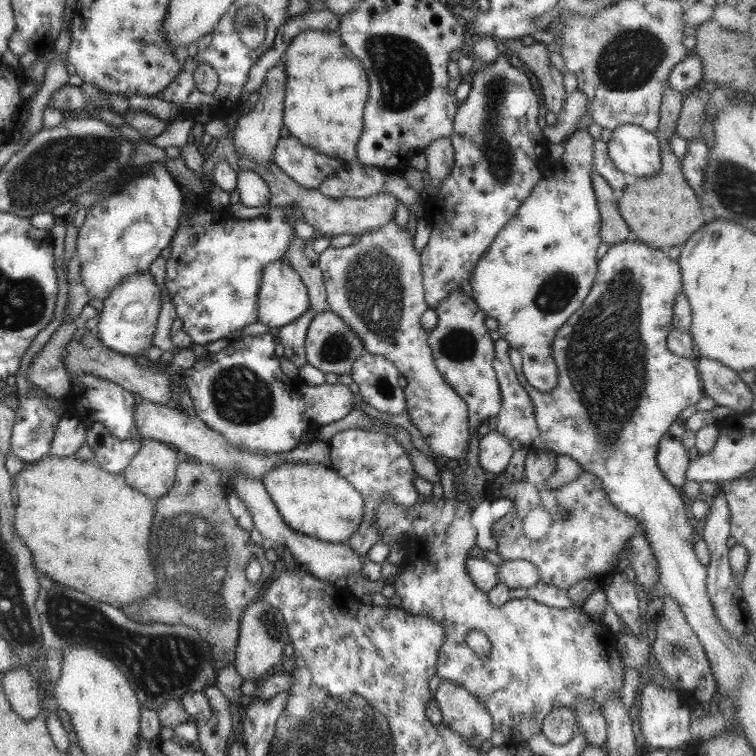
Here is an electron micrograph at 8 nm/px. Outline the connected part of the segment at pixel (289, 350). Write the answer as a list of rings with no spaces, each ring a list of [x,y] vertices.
[[[309,306],[299,318],[289,321],[275,331],[284,349],[282,356],[289,360],[293,366],[296,366],[297,369],[307,363],[304,355],[304,338],[312,320],[311,315],[313,315],[313,312],[311,312]]]

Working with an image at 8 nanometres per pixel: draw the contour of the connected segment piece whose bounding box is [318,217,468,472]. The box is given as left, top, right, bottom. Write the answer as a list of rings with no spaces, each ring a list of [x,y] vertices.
[[[391,217],[383,226],[367,231],[356,237],[343,248],[327,248],[318,254],[318,267],[326,290],[324,305],[327,311],[346,322],[351,331],[360,338],[364,350],[369,354],[382,356],[393,363],[406,380],[404,397],[409,422],[417,428],[427,448],[438,458],[456,460],[457,466],[465,470],[463,454],[467,440],[468,410],[461,397],[443,380],[437,370],[431,349],[427,344],[428,331],[420,325],[423,312],[428,310],[424,301],[420,258],[414,247],[412,236],[407,227],[398,225]]]

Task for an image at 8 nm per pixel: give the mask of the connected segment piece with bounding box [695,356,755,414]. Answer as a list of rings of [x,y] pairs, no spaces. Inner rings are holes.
[[[695,358],[703,395],[712,398],[719,409],[733,413],[751,412],[754,395],[738,377],[738,373],[720,362]]]

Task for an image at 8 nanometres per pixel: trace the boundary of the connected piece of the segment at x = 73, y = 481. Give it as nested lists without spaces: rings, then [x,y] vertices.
[[[49,454],[25,463],[12,477],[15,518],[13,529],[29,553],[37,572],[99,602],[119,607],[148,597],[155,582],[147,556],[154,501],[125,484],[122,473],[108,473],[93,460]]]

